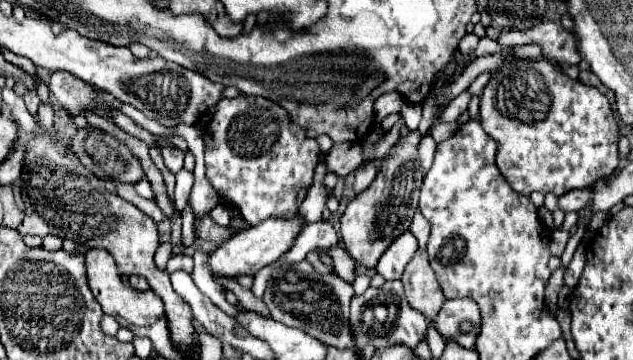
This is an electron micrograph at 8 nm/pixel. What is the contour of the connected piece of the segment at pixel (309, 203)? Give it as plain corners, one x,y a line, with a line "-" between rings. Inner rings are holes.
320,153
319,166
315,169
313,184
307,190
307,196
303,200
303,204
299,206
297,216
303,220
303,224
313,224
323,219
323,210
327,208
327,198
331,196
331,192
325,188
323,180
325,180
324,153

